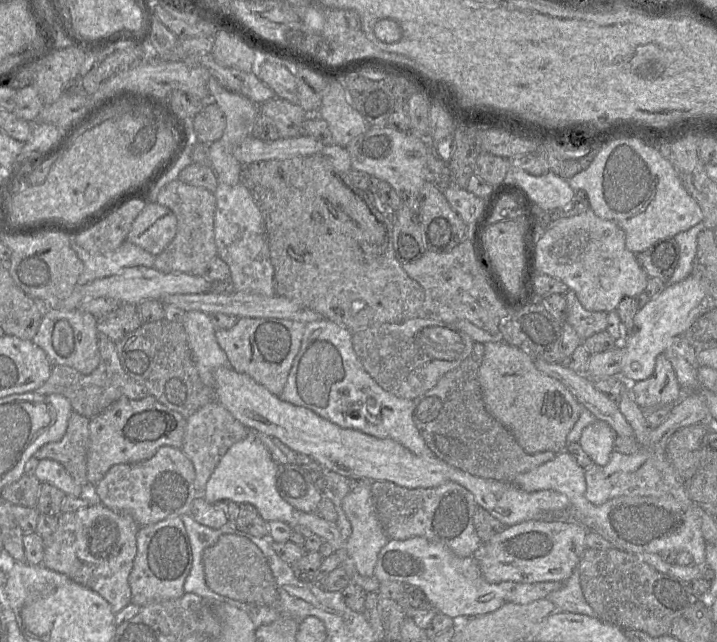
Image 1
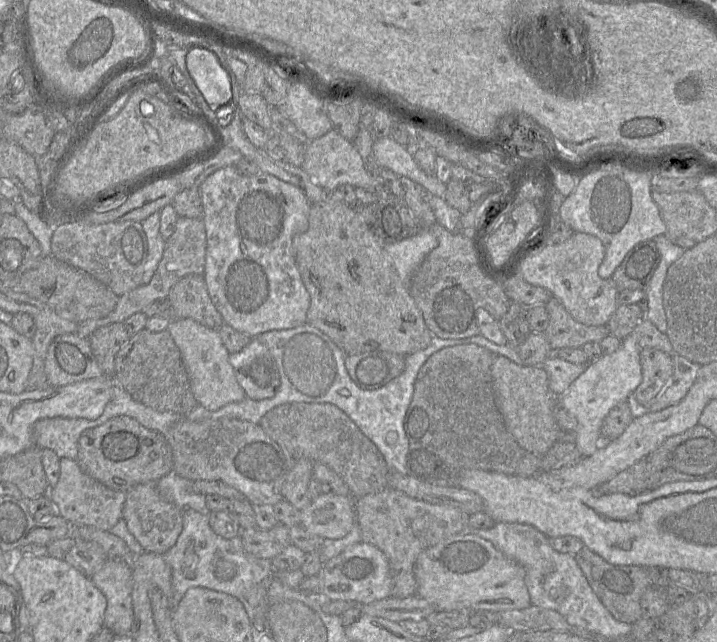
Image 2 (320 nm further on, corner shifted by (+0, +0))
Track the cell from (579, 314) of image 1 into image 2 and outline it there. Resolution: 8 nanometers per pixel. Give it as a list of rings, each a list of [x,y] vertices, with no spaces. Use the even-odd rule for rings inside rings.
[[[551,296],[545,307],[549,324],[544,334],[553,351],[581,348],[589,342],[600,342],[610,334],[607,324],[588,326],[576,321],[556,297]]]

